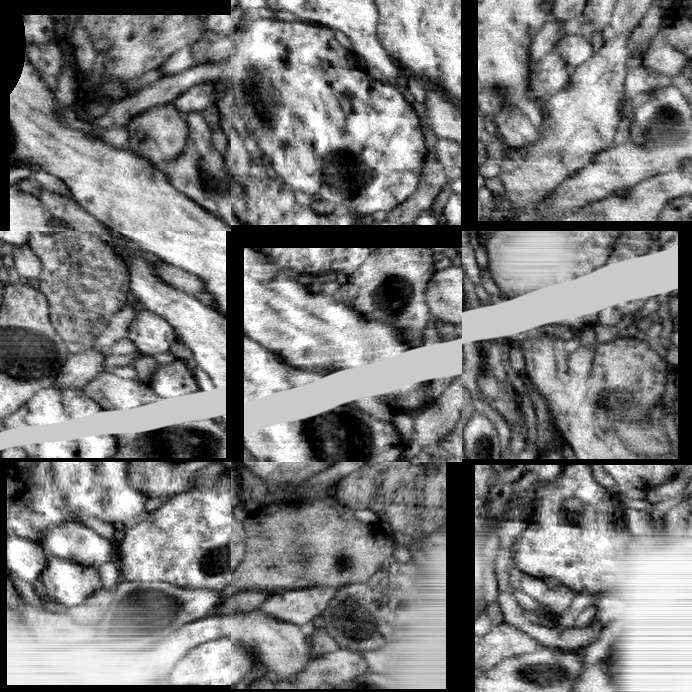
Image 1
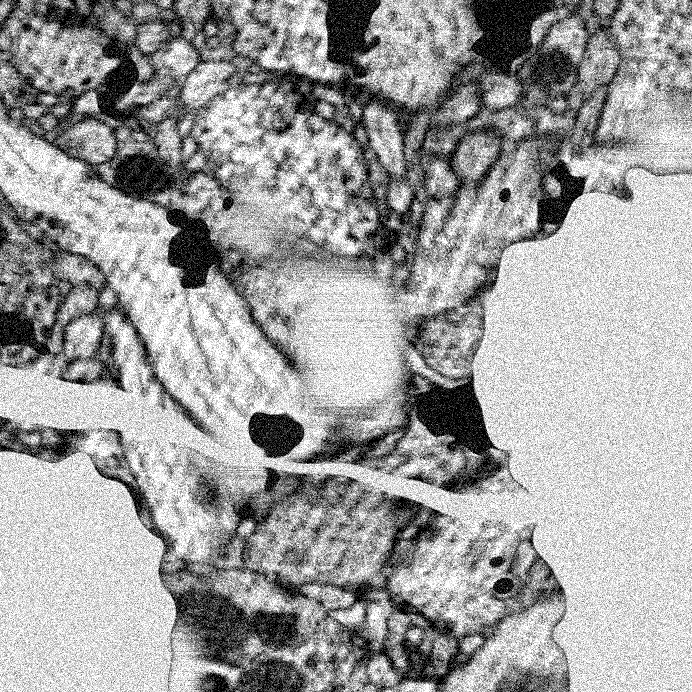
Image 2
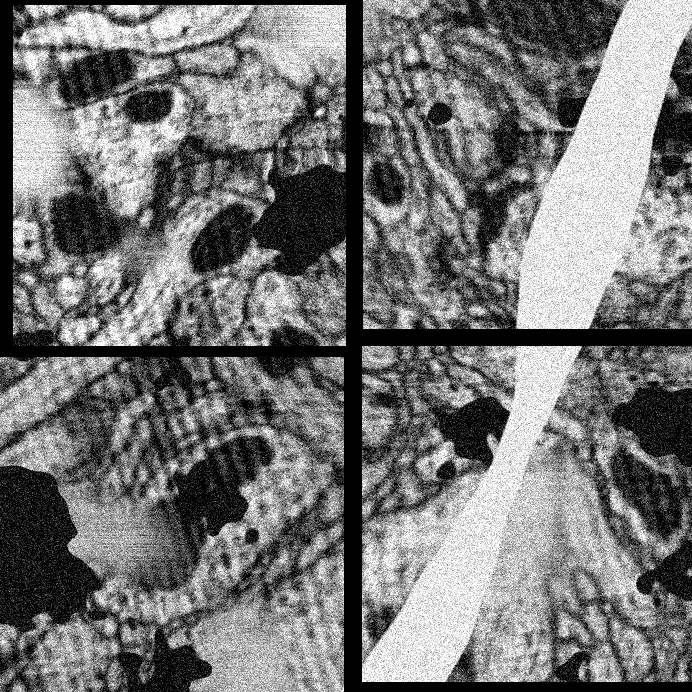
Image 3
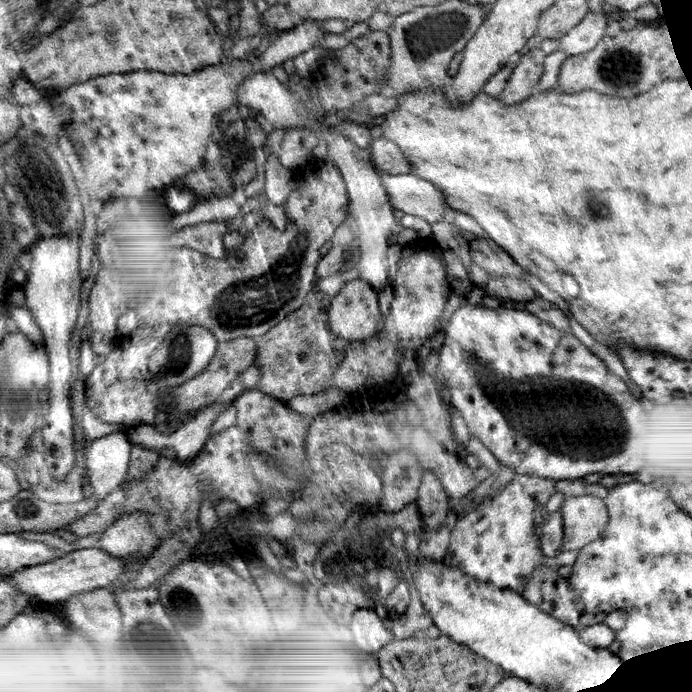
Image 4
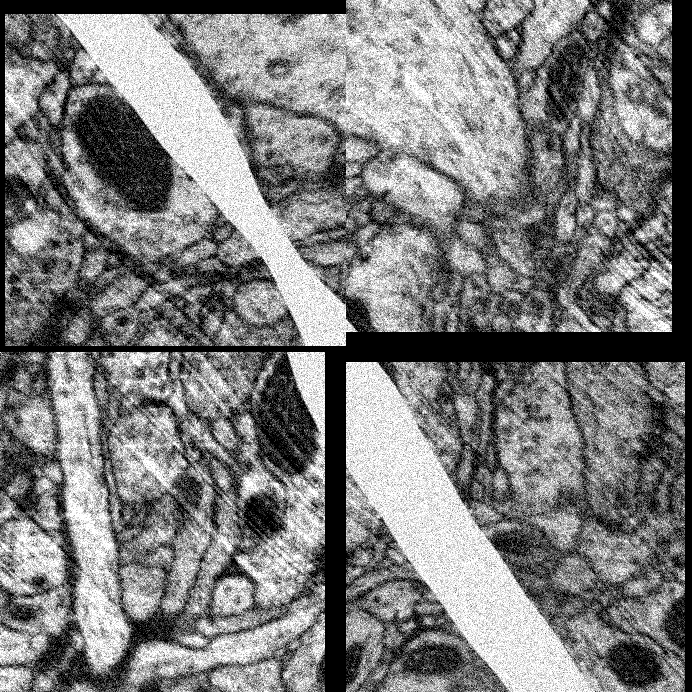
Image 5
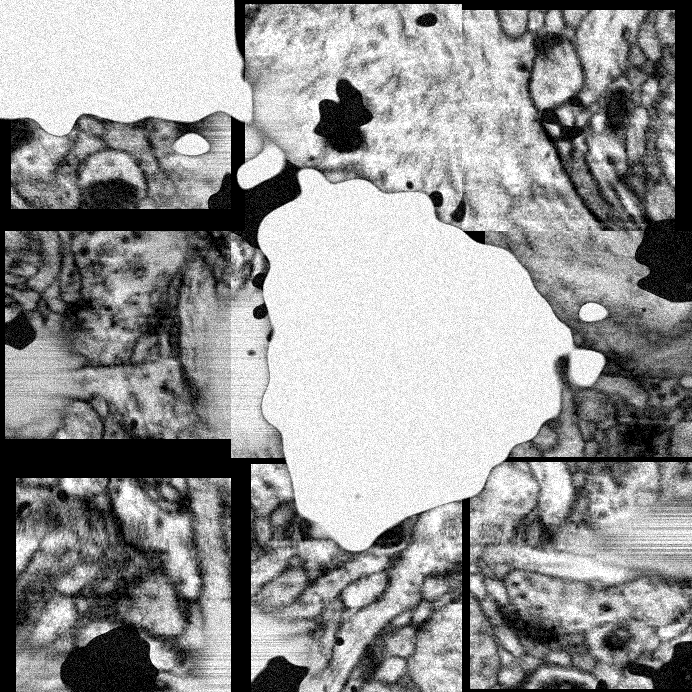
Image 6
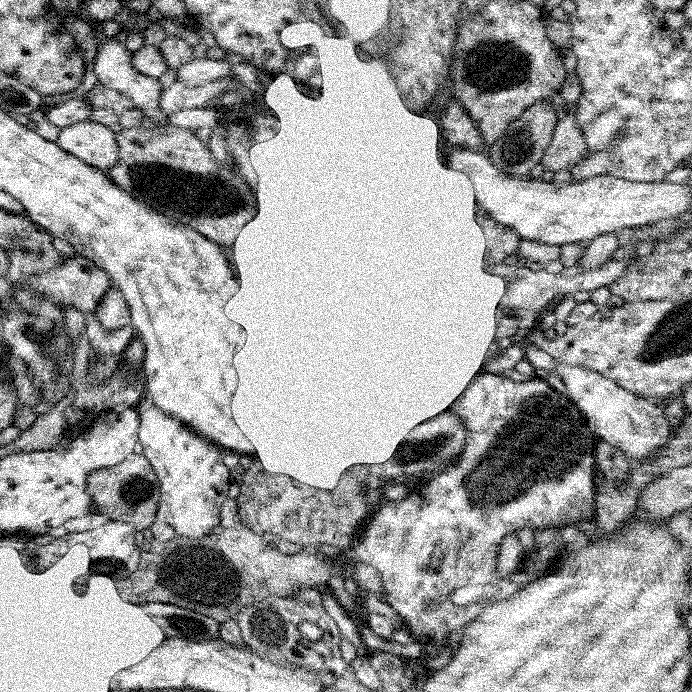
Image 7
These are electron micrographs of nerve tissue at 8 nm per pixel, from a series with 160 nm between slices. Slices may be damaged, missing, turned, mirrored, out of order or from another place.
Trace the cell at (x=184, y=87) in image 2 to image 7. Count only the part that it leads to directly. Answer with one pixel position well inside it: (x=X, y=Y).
(x=195, y=73)

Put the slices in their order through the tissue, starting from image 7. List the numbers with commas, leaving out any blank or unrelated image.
7, 2, 1, 3, 4, 5, 6

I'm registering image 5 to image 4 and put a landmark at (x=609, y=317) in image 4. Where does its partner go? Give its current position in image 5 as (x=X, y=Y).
(x=263, y=58)

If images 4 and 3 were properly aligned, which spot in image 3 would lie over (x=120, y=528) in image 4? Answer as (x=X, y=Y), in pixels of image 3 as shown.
(x=244, y=69)

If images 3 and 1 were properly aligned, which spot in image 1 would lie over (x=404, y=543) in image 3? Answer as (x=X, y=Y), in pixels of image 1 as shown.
(x=455, y=78)

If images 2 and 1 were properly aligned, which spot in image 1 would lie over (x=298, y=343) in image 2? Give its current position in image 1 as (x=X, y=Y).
(x=409, y=299)

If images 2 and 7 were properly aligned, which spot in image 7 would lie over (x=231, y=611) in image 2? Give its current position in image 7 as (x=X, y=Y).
(x=221, y=564)

